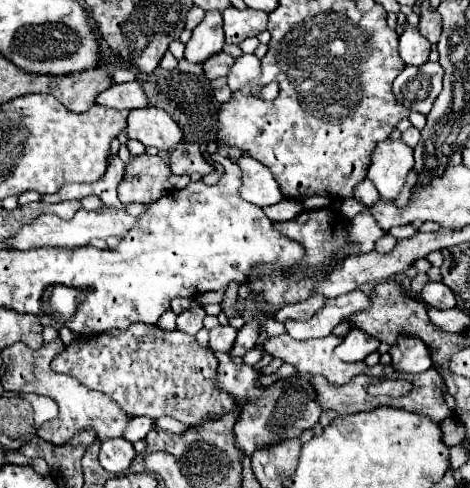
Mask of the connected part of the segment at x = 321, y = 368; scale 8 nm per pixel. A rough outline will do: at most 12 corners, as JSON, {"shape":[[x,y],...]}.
{"shape":[[287,333],[267,339],[263,349],[291,363],[299,373],[323,375],[343,385],[355,375],[383,377],[335,355],[341,337],[295,341]]}

